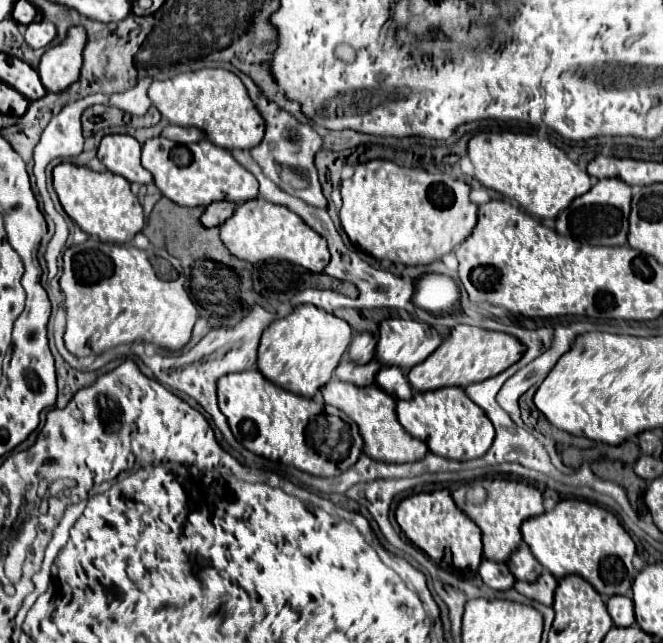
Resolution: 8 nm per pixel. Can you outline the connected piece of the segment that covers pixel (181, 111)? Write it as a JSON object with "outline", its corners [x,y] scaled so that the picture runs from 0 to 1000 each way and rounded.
{"outline":[[[303,106],[300,112],[270,115],[258,124],[234,124],[225,137],[228,162],[249,187],[270,196],[294,196],[309,215],[339,233],[379,233],[397,218],[400,190],[382,165],[367,128],[336,106]]]}

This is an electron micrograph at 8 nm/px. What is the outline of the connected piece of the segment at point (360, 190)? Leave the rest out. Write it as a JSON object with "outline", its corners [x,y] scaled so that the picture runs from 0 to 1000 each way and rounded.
{"outline":[[[560,249],[541,255],[535,271],[514,286],[514,351],[526,373],[544,389],[572,404],[605,407],[611,414],[650,411],[671,395],[683,392],[719,348],[719,317],[707,308],[707,289],[674,271],[647,271],[641,264],[608,261],[587,249]]]}

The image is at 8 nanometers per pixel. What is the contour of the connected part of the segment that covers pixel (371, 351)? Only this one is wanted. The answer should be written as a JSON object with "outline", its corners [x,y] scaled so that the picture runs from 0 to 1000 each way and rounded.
{"outline":[[[554,516],[551,519],[538,519],[529,529],[523,551],[535,566],[554,566],[566,554],[566,538],[569,538],[569,529],[560,519],[554,519]]]}

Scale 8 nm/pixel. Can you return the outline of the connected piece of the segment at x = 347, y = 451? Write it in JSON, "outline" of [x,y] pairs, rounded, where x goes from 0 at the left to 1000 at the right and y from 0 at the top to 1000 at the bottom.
{"outline":[[[391,575],[360,579],[360,582],[342,582],[327,594],[330,610],[330,635],[342,647],[342,656],[351,669],[351,678],[382,706],[445,725],[463,737],[472,740],[511,740],[514,728],[511,722],[535,722],[541,706],[548,703],[548,684],[541,675],[538,659],[520,647],[511,635],[493,631],[487,625],[475,625],[469,619],[457,619],[448,613],[439,613],[412,594],[406,594]]]}

